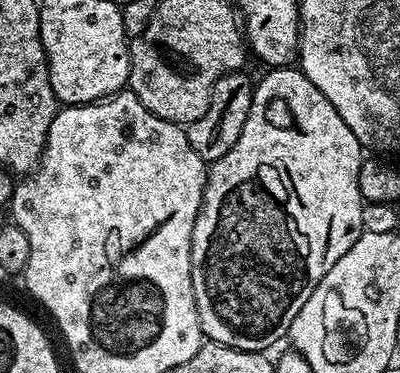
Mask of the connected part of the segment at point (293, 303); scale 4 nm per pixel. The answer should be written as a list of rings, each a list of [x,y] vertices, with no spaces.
[[[274,66],[262,81],[254,84],[254,97],[248,110],[248,118],[242,127],[240,138],[229,150],[209,165],[206,173],[206,185],[202,195],[202,205],[196,214],[196,222],[192,226],[192,242],[190,243],[190,265],[192,266],[192,290],[196,298],[196,310],[200,318],[203,337],[207,341],[223,344],[245,352],[265,353],[266,348],[273,346],[277,340],[285,341],[290,331],[290,324],[300,314],[304,302],[312,294],[314,287],[319,284],[335,262],[344,258],[363,231],[362,207],[364,201],[358,189],[359,166],[364,159],[364,149],[361,142],[348,130],[344,118],[336,114],[336,106],[312,86],[312,82],[304,73],[294,66]]]

